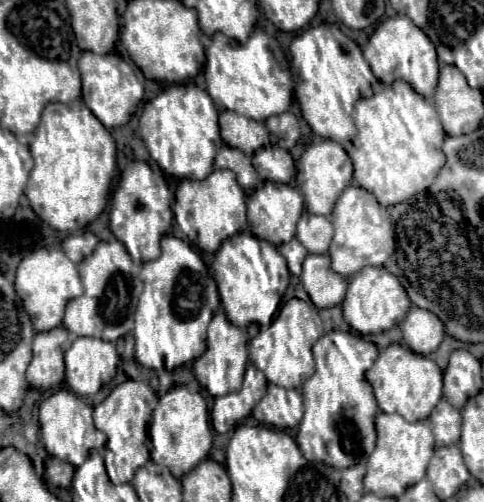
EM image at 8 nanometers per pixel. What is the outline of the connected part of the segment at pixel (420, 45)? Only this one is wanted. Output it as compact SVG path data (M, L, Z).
M395 16L383 20L377 26L377 30L371 34L367 46L363 48L363 56L369 62L373 74L381 82L393 84L397 78L401 78L409 82L409 86L413 86L413 90L417 90L417 94L421 94L423 98L427 100L433 98L437 88L437 74L439 74L437 52L431 40L425 36L425 32L417 28L407 16Z

